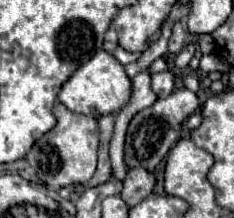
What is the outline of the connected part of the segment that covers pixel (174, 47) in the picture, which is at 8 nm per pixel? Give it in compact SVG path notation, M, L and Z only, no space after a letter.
M175 23L173 33L171 33L171 37L169 37L169 53L177 55L177 53L183 49L185 41L187 41L187 31L185 31L185 27L183 27L181 23Z

